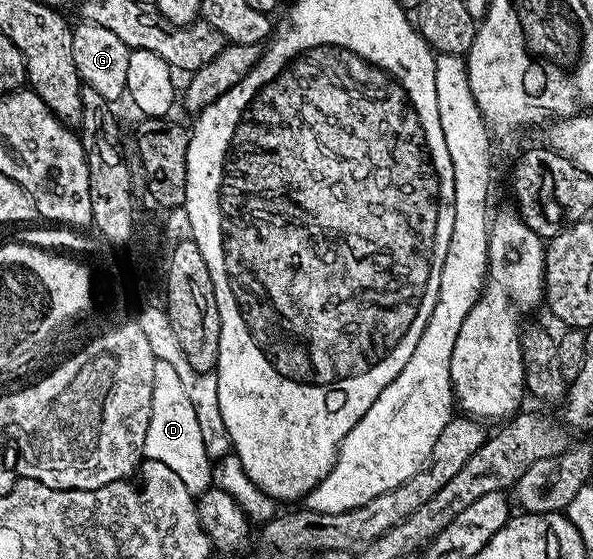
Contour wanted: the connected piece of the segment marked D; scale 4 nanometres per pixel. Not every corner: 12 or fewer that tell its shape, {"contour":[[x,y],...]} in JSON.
{"contour":[[155,365],[145,459],[194,497],[215,467],[175,370]]}

